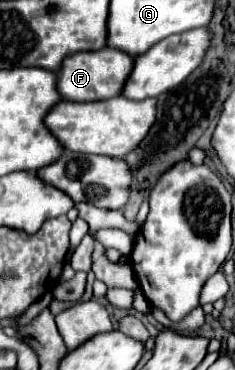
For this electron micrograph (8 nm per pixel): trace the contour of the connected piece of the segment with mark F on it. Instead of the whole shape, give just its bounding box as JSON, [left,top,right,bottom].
[57,47,133,101]

